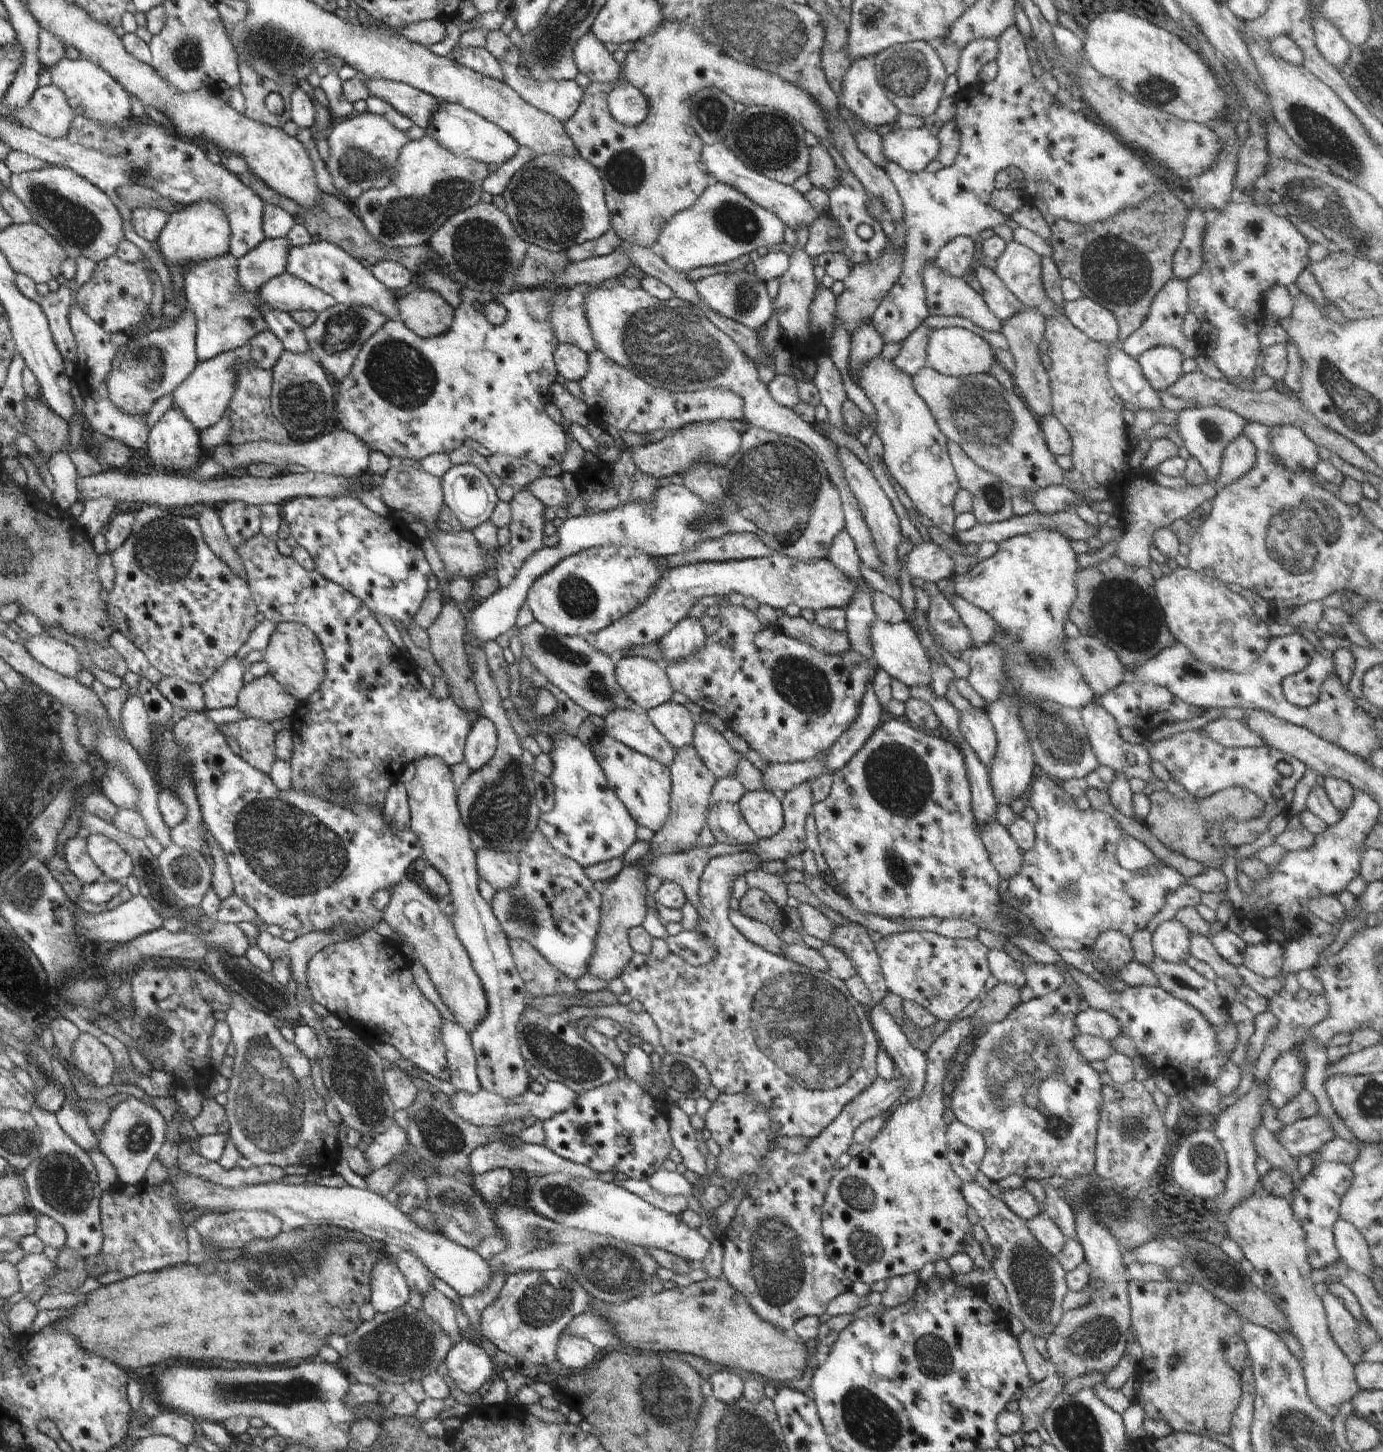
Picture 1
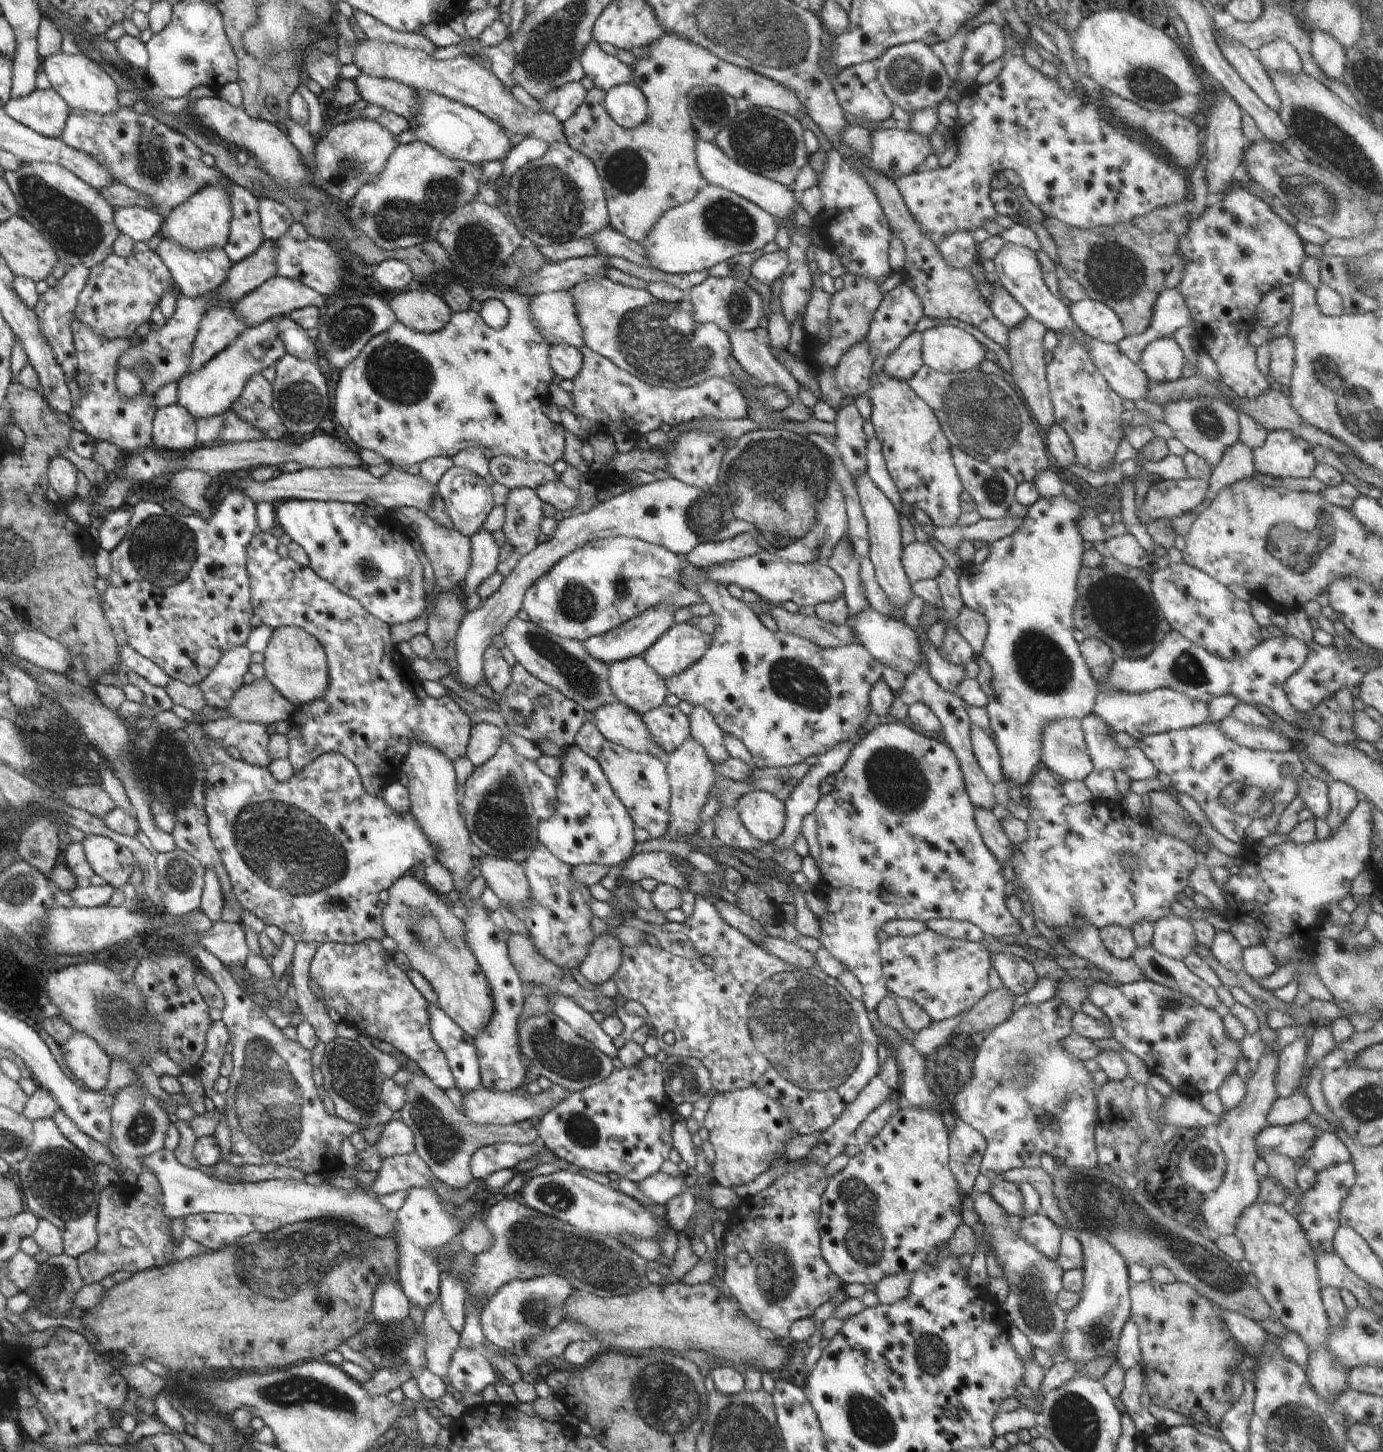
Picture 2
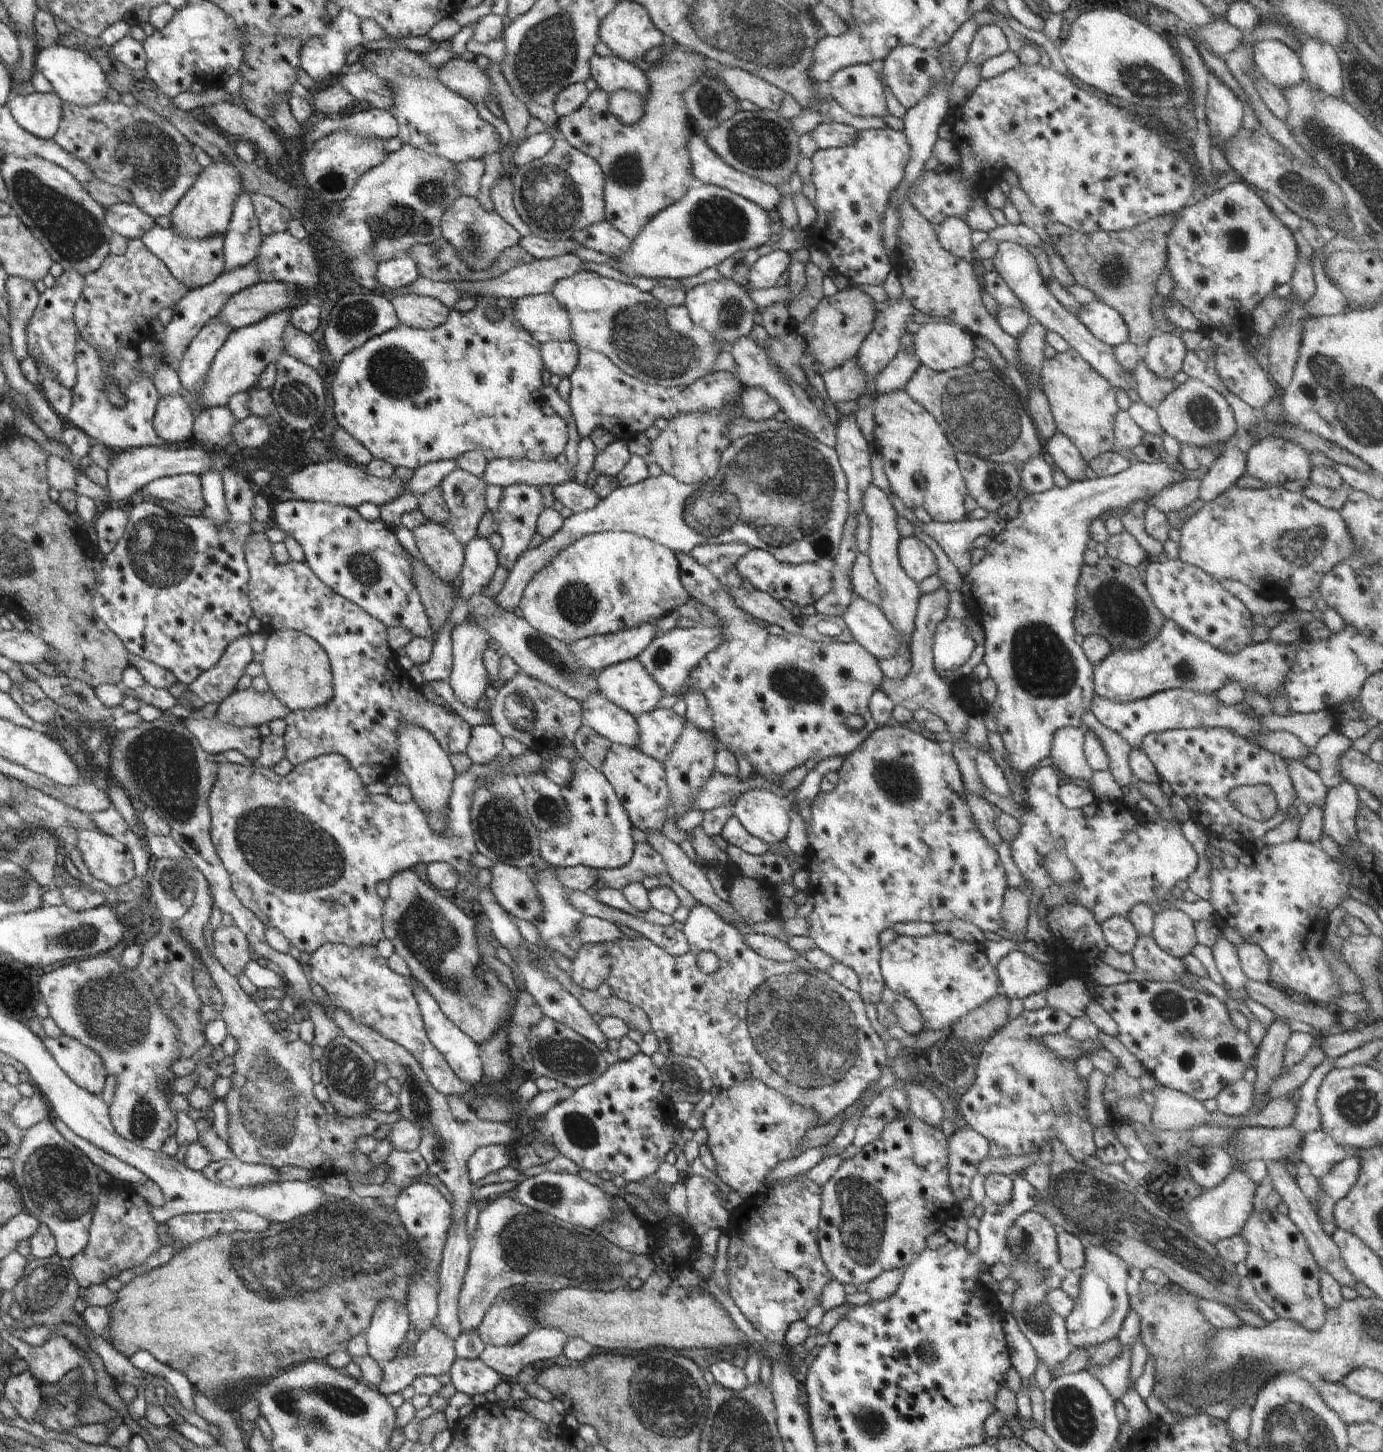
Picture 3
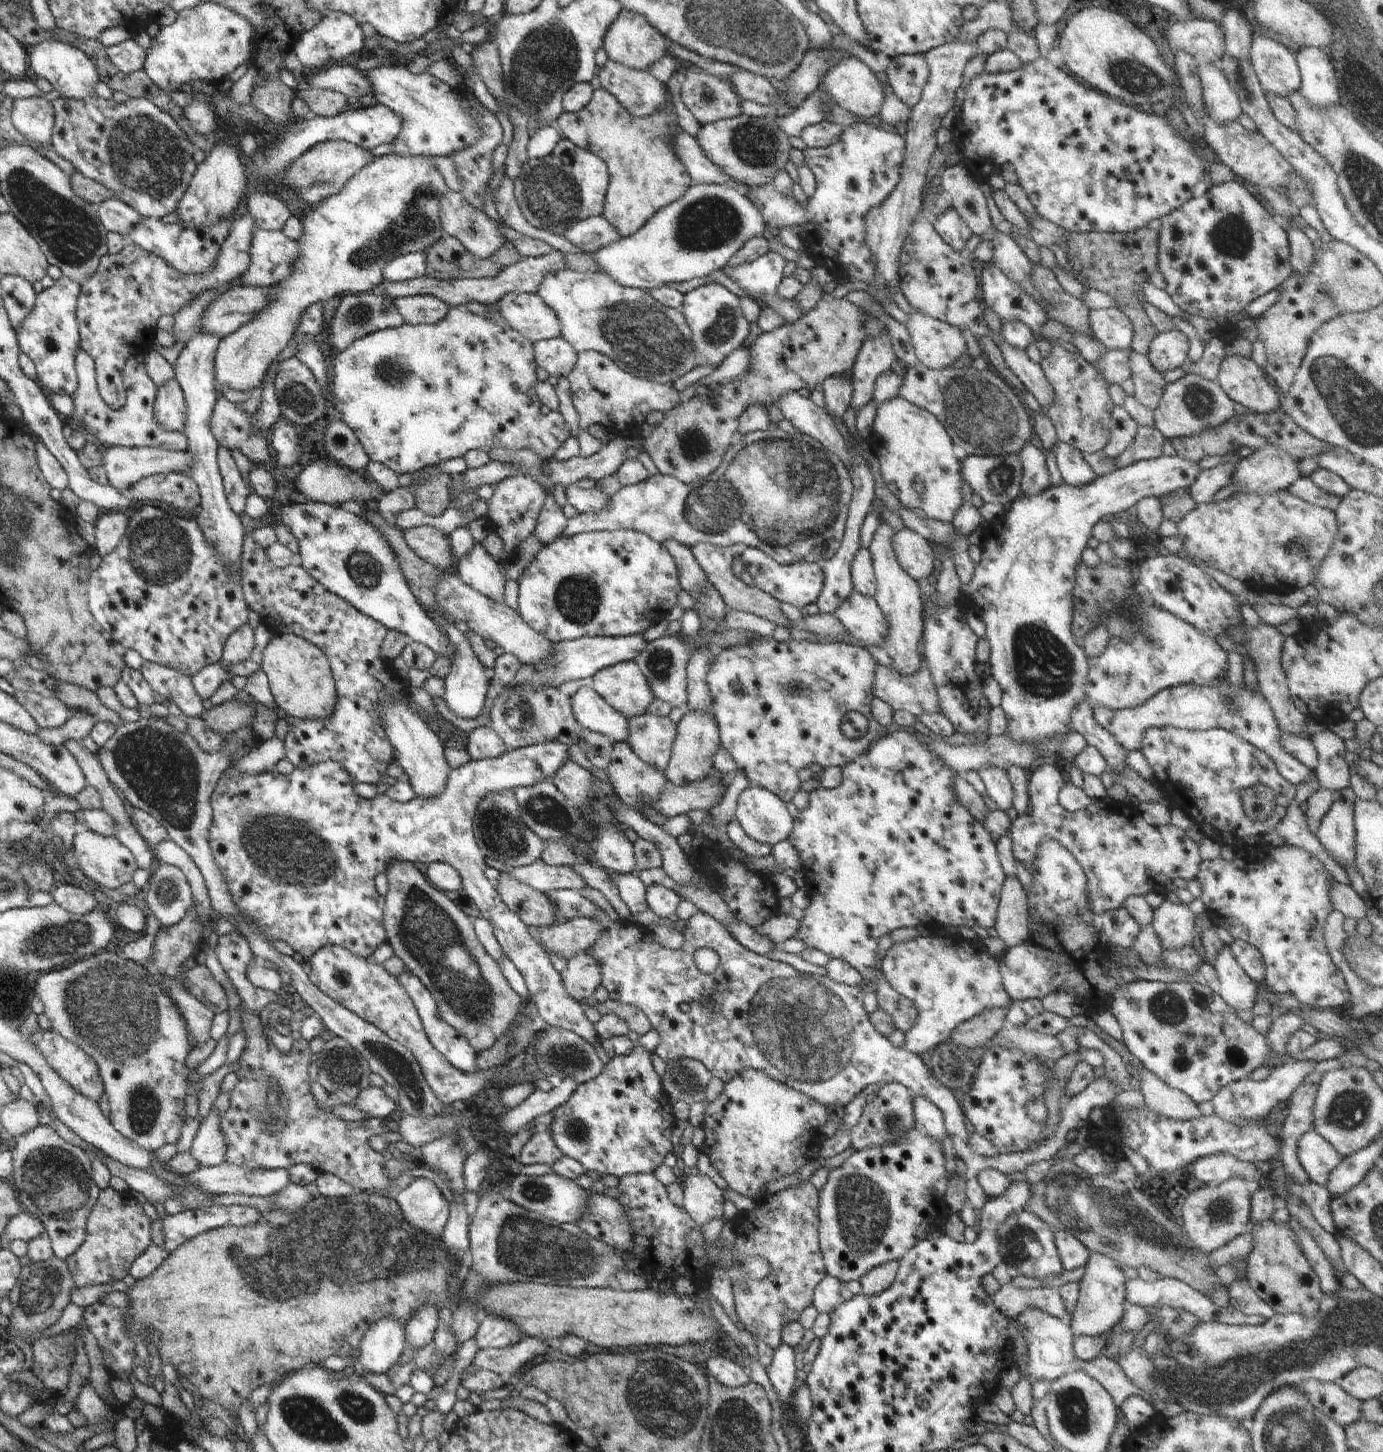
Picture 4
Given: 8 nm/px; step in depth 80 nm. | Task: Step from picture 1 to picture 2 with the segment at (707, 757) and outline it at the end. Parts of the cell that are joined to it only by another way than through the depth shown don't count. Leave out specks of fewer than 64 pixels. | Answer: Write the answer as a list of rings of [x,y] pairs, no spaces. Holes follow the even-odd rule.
[[[693,705],[693,709],[688,714],[691,736],[696,738],[700,746],[704,746],[710,762],[714,762],[715,773],[719,774],[722,762],[728,758],[724,742],[723,733],[714,722],[712,714],[704,706]]]

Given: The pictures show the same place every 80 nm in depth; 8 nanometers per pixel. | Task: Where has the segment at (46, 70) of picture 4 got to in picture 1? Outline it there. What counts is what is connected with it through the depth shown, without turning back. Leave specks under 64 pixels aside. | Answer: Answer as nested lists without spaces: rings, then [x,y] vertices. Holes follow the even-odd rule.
[[[84,54],[76,60],[62,58],[47,71],[51,74],[52,85],[58,86],[64,92],[75,116],[90,118],[104,126],[122,126],[124,122],[130,120],[132,112],[130,111],[129,92],[126,92],[122,85],[100,66],[90,62]]]

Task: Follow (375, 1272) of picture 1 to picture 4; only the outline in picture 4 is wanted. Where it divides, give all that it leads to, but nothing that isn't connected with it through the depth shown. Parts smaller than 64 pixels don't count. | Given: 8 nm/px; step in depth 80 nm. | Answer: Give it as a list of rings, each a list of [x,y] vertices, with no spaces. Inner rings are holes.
[[[380,1318],[368,1328],[362,1342],[360,1342],[360,1363],[364,1372],[386,1374],[406,1347],[404,1328],[394,1318]]]

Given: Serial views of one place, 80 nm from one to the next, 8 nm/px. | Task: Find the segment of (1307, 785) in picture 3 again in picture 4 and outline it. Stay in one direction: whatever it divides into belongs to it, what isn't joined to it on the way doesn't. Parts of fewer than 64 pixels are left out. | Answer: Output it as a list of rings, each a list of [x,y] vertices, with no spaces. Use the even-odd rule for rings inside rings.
[[[1224,676],[1218,686],[1199,686],[1196,684],[1184,684],[1166,688],[1154,698],[1150,698],[1146,704],[1124,710],[1110,710],[1110,708],[1093,708],[1094,719],[1118,742],[1118,746],[1129,751],[1140,751],[1142,734],[1150,726],[1174,726],[1175,728],[1192,731],[1204,731],[1209,729],[1223,729],[1242,740],[1252,744],[1254,748],[1262,750],[1276,766],[1276,770],[1282,774],[1294,787],[1302,782],[1308,782],[1314,778],[1314,772],[1308,770],[1304,764],[1293,758],[1282,748],[1282,732],[1278,720],[1264,698],[1262,690],[1258,693],[1246,689],[1244,681],[1240,686],[1231,685],[1227,676]]]

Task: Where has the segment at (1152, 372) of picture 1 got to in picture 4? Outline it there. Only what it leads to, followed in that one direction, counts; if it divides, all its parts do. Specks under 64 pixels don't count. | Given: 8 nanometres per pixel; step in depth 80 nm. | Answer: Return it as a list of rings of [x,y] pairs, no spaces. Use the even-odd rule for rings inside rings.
[[[1177,329],[1158,333],[1150,344],[1147,358],[1158,373],[1182,367],[1188,359],[1189,342]]]

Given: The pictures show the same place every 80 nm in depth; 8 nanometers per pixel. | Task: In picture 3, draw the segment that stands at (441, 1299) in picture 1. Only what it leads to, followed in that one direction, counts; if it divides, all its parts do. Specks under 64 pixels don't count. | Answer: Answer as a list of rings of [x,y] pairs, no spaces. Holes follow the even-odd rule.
[[[436,1325],[429,1327],[413,1346],[414,1356],[396,1357],[394,1360],[382,1366],[382,1380],[374,1390],[380,1392],[384,1397],[391,1393],[400,1393],[419,1375],[438,1376],[451,1370],[452,1364],[456,1361],[456,1341],[448,1338]]]

